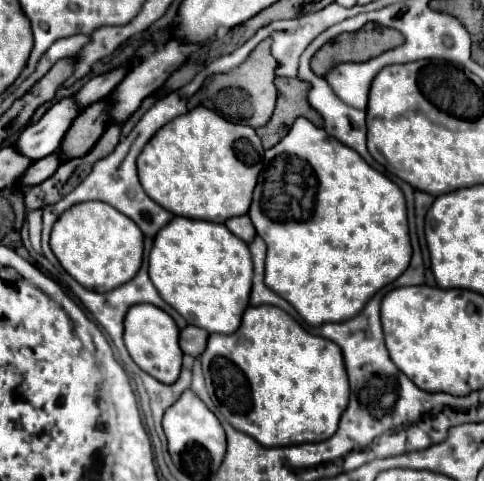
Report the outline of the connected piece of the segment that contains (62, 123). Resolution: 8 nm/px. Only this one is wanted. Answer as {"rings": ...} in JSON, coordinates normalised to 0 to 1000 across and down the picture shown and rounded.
{"rings":[[[153,200],[120,208],[87,245],[83,254],[58,262],[33,304],[50,312],[62,328],[91,328],[107,320],[107,312],[124,308],[124,295],[132,291],[132,279],[140,274],[140,262],[149,262],[153,245],[165,237],[165,225],[157,220]]]}

